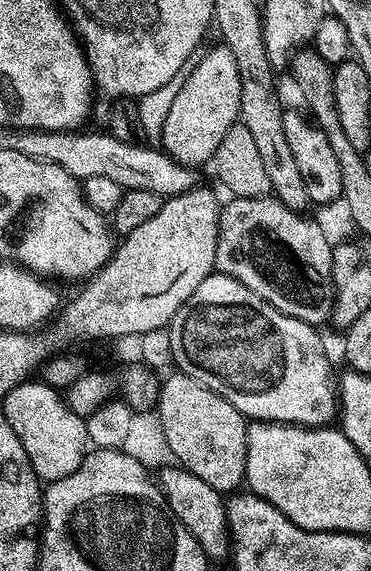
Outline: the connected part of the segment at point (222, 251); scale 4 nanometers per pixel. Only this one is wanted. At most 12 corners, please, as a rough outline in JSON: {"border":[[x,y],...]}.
{"border":[[276,197],[228,200],[215,267],[328,324],[334,244]]}

